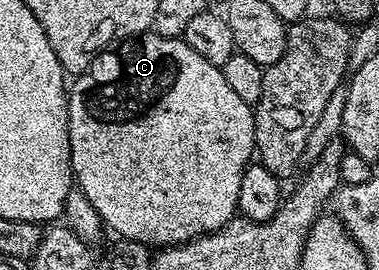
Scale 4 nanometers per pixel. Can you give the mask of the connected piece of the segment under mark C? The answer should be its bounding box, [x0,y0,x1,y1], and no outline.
[67,33,256,249]

